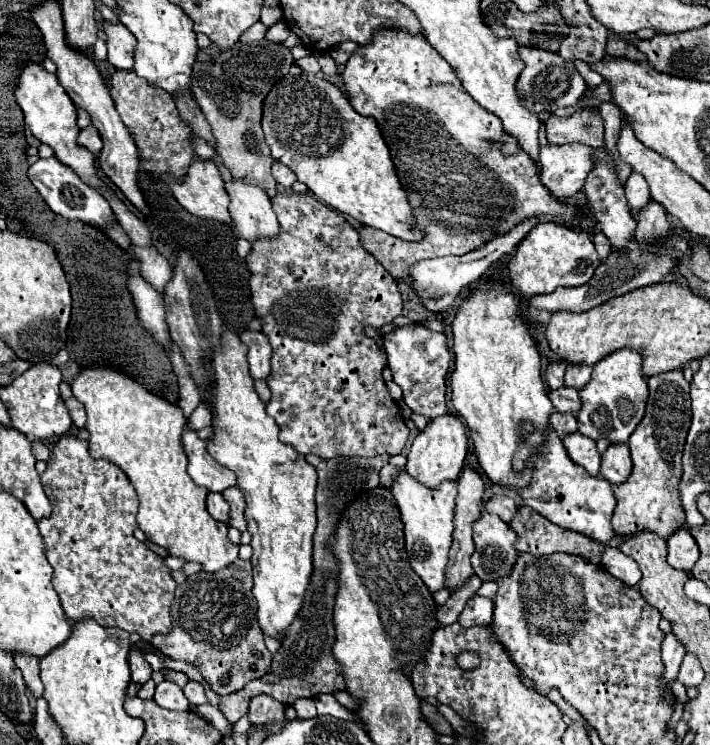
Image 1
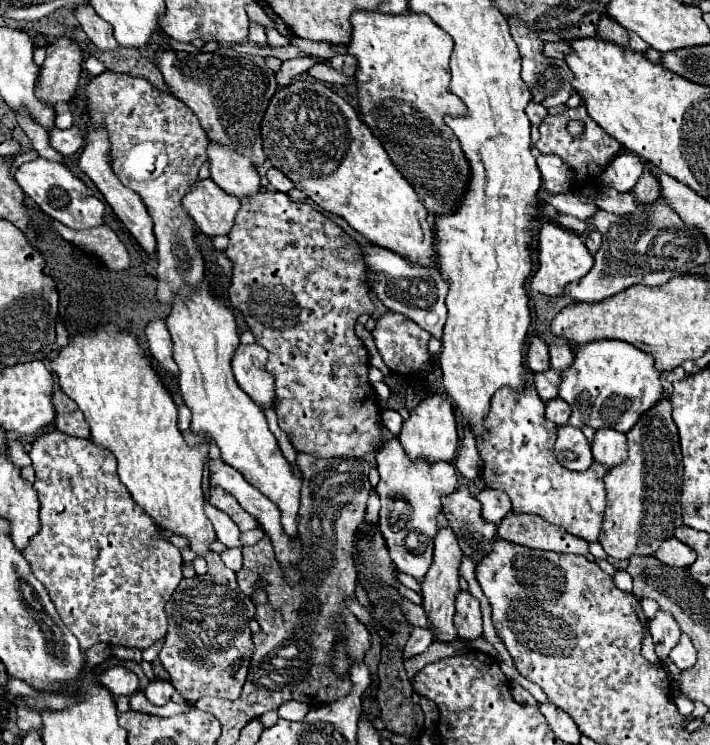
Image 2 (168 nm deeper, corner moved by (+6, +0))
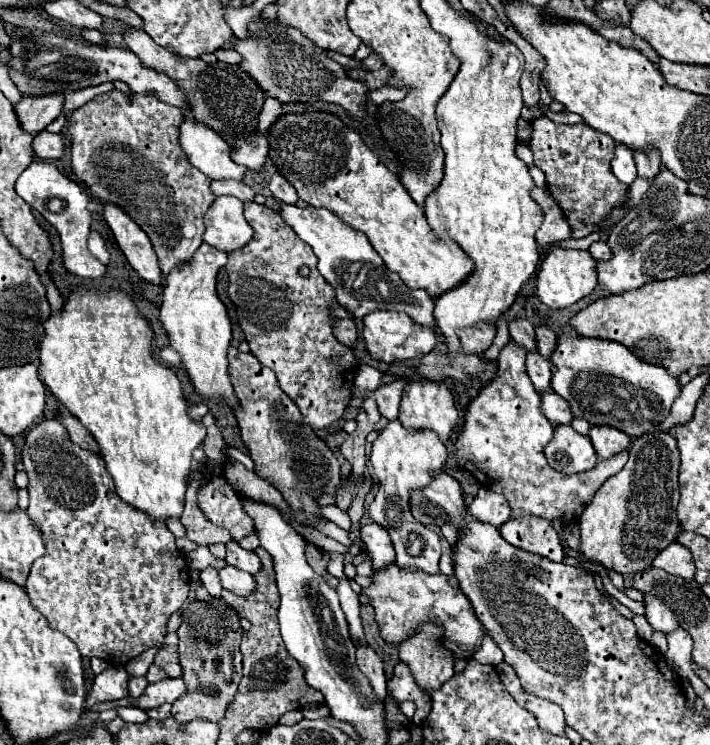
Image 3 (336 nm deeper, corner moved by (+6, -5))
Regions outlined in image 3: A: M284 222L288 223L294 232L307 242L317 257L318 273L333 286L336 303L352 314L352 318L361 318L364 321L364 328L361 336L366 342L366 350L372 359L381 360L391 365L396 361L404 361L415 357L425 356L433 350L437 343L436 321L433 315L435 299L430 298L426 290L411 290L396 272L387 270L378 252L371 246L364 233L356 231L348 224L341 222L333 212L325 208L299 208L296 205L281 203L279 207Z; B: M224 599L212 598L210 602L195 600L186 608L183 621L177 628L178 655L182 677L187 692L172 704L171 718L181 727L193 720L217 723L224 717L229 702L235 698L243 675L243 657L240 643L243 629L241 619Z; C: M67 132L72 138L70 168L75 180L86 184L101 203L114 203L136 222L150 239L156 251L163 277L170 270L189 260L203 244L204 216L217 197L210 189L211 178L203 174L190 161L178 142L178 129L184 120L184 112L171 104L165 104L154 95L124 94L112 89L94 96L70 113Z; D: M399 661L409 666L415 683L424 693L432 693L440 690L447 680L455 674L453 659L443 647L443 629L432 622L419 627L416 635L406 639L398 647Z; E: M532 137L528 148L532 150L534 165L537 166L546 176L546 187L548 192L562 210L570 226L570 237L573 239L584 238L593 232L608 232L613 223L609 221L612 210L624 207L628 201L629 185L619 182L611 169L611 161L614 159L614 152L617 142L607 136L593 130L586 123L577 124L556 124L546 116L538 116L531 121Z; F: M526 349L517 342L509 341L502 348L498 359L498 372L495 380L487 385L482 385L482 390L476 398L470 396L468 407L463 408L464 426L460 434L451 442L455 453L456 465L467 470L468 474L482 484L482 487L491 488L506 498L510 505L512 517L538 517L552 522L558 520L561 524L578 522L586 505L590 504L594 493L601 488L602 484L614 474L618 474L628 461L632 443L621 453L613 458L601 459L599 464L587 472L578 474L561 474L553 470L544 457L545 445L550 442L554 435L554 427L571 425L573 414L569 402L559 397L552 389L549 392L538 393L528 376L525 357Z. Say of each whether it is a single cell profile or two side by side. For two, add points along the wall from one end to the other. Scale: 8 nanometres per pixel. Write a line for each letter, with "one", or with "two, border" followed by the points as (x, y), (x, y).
A: two, border (360, 317), (373, 308), (387, 308), (394, 311), (402, 311), (414, 322), (435, 329)
B: one
C: one
D: one
E: one
F: two, border (540, 393), (540, 411), (553, 427)

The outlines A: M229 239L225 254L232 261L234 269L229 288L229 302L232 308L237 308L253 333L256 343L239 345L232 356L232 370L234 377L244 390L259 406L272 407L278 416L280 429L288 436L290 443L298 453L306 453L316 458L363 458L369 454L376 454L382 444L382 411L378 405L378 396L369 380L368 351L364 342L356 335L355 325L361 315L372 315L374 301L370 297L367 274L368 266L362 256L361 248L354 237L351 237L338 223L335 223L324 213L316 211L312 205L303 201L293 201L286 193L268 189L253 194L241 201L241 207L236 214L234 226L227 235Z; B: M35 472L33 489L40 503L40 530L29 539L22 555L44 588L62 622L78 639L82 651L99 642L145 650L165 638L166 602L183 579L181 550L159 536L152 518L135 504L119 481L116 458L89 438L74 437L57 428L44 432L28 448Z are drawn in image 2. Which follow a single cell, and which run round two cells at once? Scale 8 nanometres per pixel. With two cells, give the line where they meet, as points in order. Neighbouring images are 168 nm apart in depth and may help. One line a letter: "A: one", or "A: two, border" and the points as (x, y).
A: two, border (256, 342), (264, 347), (268, 354), (264, 368), (273, 379), (273, 407)
B: one

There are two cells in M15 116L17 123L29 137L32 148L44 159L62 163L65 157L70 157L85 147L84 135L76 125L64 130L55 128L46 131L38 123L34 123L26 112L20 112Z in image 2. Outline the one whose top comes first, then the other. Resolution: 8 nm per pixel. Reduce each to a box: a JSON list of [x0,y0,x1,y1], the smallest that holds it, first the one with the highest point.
[[15,112,65,163],[49,125,85,157]]

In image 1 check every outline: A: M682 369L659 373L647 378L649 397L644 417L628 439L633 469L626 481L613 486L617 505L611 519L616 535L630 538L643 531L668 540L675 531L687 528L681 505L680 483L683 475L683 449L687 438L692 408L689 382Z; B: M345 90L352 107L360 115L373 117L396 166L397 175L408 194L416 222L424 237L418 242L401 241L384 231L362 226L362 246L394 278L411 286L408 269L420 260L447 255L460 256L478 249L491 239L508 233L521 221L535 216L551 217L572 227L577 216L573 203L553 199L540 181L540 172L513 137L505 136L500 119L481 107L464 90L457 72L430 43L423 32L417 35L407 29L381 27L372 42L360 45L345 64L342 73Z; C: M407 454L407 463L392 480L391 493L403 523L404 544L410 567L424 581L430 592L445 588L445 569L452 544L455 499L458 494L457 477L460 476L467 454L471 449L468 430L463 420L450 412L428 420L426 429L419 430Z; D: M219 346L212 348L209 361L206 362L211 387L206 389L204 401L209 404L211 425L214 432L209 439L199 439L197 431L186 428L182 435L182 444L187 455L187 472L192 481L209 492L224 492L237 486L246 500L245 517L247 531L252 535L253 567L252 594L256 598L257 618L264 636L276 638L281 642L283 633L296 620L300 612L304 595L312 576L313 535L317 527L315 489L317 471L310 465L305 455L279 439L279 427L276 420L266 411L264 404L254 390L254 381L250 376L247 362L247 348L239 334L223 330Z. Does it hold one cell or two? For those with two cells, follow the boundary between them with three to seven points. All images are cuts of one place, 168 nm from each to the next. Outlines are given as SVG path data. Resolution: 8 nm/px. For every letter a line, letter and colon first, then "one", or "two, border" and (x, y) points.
A: one
B: one
C: two, border (402, 468), (429, 486), (435, 486), (443, 480), (456, 480)
D: two, border (207, 439), (206, 450), (218, 462), (225, 465), (235, 474), (237, 485)

